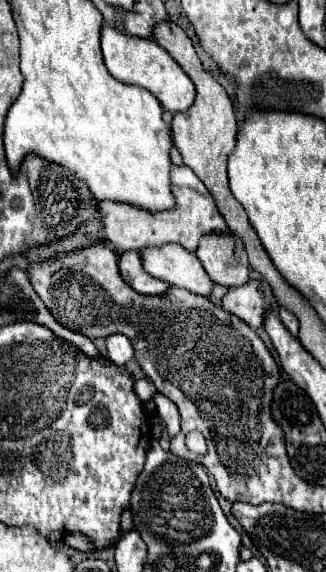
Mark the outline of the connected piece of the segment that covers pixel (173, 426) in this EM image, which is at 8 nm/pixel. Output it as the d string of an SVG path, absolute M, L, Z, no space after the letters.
M160 392L154 394L154 404L156 404L156 412L158 416L162 418L164 426L166 426L166 432L170 438L174 438L178 432L180 432L180 414L178 414L178 408L174 406L172 400L164 398Z

